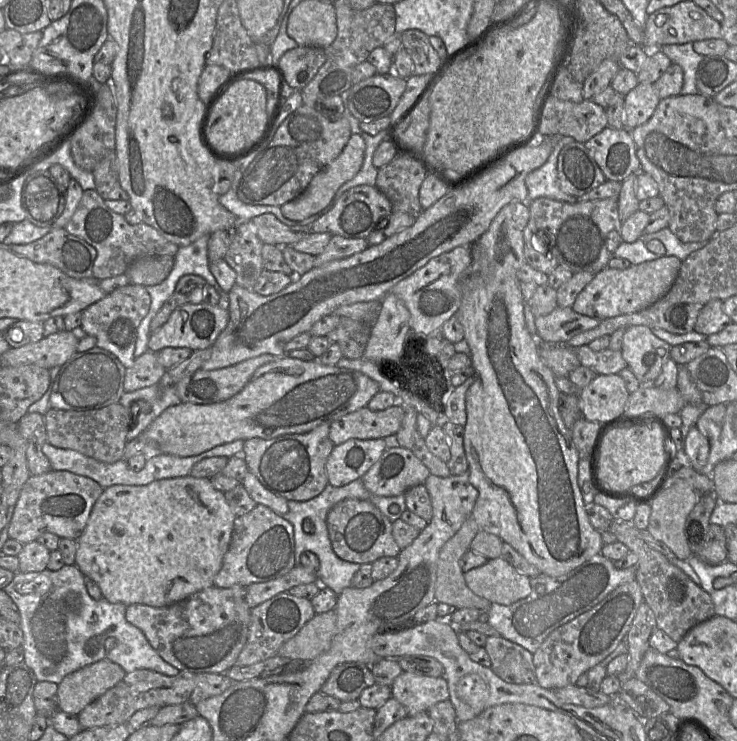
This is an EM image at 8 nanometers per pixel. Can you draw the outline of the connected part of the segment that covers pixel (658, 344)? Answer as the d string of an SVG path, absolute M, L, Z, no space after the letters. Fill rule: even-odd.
M644 325L626 328L622 338L623 359L641 385L652 384L670 356L671 346Z

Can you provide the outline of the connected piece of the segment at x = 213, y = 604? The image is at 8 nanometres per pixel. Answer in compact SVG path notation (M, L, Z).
M234 585L229 588L212 586L168 606L129 605L126 607L125 618L130 624L140 629L158 655L165 662L177 668L179 672L195 675L226 674L235 666L248 638L250 607L246 603L245 596L246 587L241 585Z

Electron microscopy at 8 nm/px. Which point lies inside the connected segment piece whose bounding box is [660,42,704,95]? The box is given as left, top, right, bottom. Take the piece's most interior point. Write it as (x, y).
(683, 55)

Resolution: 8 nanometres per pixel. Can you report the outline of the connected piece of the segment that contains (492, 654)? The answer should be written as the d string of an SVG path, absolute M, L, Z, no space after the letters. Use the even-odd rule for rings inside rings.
M500 635L488 636L484 645L492 671L503 681L513 684L536 683L533 655Z

